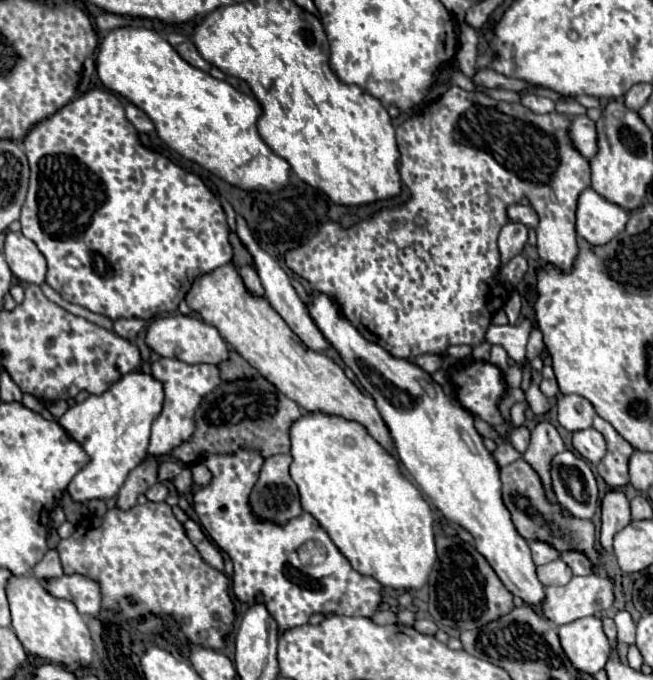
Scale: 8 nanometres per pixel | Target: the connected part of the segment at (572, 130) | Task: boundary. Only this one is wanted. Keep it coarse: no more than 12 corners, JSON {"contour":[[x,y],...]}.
{"contour":[[572,118],[568,138],[586,160],[596,154],[596,126]]}

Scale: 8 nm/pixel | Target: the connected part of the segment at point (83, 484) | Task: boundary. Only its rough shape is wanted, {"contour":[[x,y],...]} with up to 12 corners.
{"contour":[[140,370],[58,420],[90,462],[76,502],[110,500],[146,456],[164,386]]}

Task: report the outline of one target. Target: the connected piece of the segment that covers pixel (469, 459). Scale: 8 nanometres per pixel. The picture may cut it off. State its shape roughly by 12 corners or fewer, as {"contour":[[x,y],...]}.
{"contour":[[332,296],[308,312],[374,398],[398,458],[502,584],[542,604],[500,466],[472,414],[364,340]]}

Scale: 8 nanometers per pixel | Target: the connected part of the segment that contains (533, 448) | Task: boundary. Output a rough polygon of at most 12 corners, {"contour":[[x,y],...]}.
{"contour":[[546,420],[532,428],[524,460],[542,480],[548,502],[550,488],[550,462],[564,442]]}

